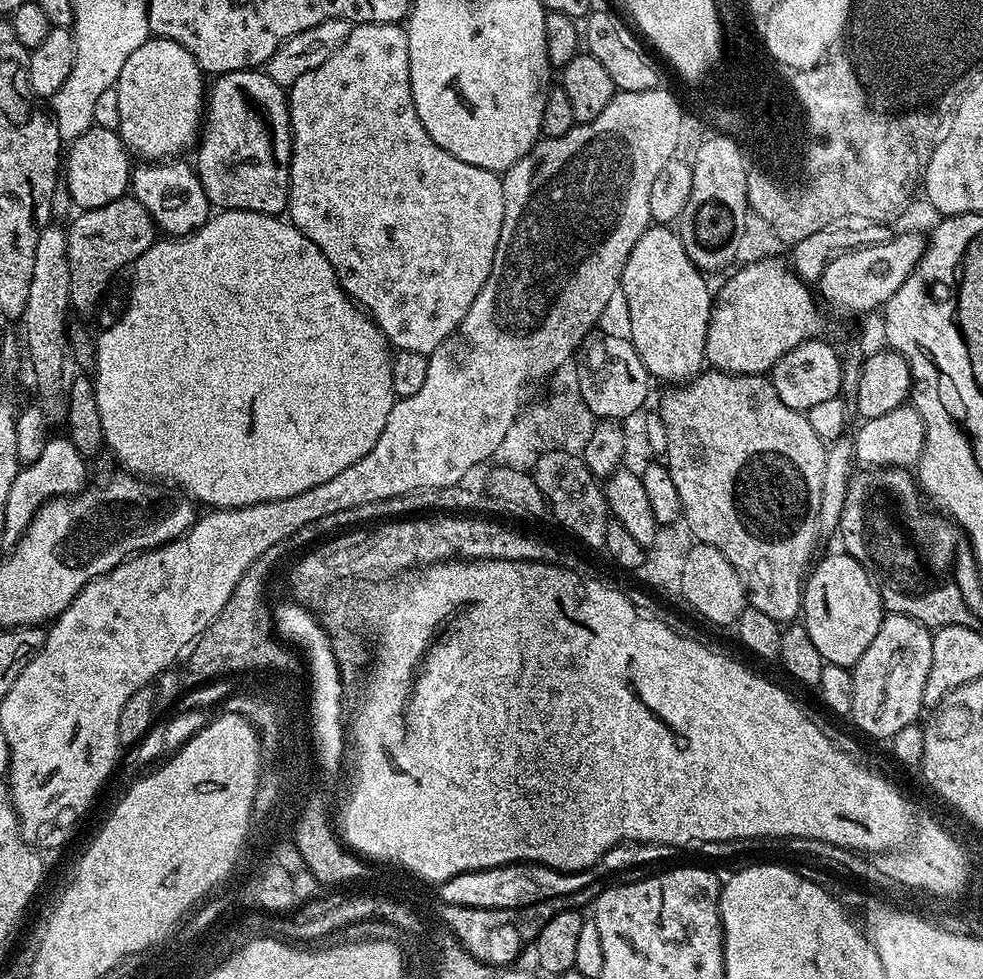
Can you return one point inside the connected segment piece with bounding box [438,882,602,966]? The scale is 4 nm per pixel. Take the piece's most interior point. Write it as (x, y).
(494, 937)

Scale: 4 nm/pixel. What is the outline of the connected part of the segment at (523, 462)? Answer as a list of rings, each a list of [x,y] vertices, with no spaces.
[[[575,363],[564,364],[557,372],[553,372],[548,386],[548,397],[533,408],[525,407],[510,430],[506,430],[506,438],[502,438],[502,446],[498,446],[494,457],[497,465],[528,470],[547,452],[583,453],[586,442],[590,442],[590,434],[594,434],[598,418],[590,406],[586,406],[586,398],[582,398],[582,386],[578,386]]]

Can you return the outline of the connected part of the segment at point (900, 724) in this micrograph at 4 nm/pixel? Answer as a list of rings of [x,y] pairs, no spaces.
[[[895,614],[885,615],[882,626],[878,626],[878,634],[874,634],[874,642],[866,646],[866,654],[858,658],[852,669],[854,678],[854,706],[852,707],[851,723],[854,722],[868,736],[877,736],[887,741],[898,734],[906,726],[917,723],[916,715],[924,708],[924,691],[926,690],[926,674],[930,674],[930,646],[932,632],[909,616]]]

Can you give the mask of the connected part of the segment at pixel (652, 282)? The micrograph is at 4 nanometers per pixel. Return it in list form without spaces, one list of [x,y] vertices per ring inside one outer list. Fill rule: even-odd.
[[[650,226],[634,242],[622,270],[619,291],[622,296],[624,292],[628,307],[626,335],[653,381],[665,380],[665,385],[679,386],[699,376],[705,367],[706,334],[714,299],[708,285],[705,273],[690,262],[671,227]]]

